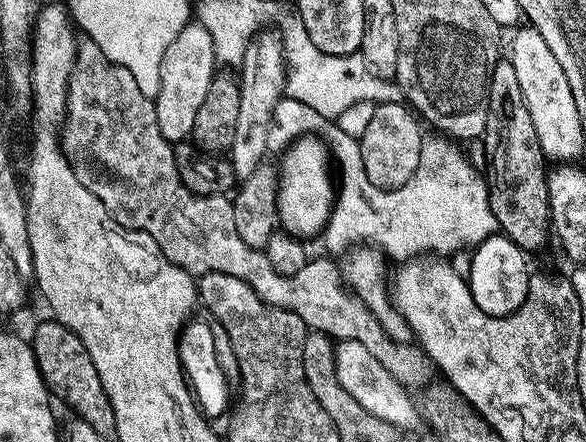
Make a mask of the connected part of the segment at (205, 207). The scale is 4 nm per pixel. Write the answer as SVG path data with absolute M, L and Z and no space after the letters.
M82 37L77 43L77 55L70 72L69 87L66 92L66 112L60 128L60 145L63 156L70 165L76 179L87 191L102 201L112 216L121 226L129 230L142 230L179 268L194 276L223 272L243 280L269 306L295 312L299 320L313 332L325 334L337 342L355 340L371 352L375 359L383 364L387 372L410 392L416 392L429 382L433 373L432 365L424 350L416 345L394 341L379 324L377 317L366 308L360 298L345 285L338 263L329 258L309 260L293 276L283 276L271 268L264 250L249 248L235 232L232 219L232 201L226 195L192 194L179 178L179 171L173 155L174 143L165 141L163 132L159 132L159 120L154 99L148 98L135 84L135 77L127 68L112 63L100 51L95 40Z

